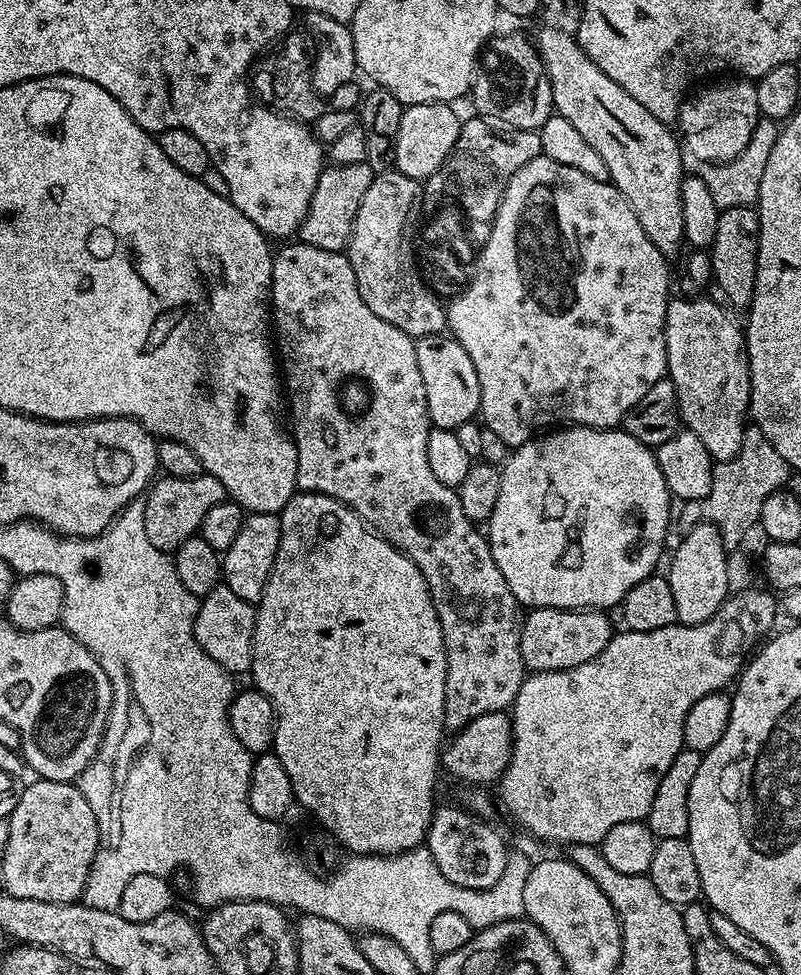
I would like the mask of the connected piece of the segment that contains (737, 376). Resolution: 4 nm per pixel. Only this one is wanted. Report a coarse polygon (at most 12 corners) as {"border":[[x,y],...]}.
{"border":[[672,298],[666,376],[713,461],[742,450],[748,346],[712,300]]}

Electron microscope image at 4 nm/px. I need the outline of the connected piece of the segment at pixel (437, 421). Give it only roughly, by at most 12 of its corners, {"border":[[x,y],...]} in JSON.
{"border":[[451,334],[416,340],[429,421],[480,410],[478,370]]}

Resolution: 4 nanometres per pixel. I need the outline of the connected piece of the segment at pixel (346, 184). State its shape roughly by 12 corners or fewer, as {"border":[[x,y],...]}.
{"border":[[332,164],[318,178],[299,243],[344,252],[372,167]]}

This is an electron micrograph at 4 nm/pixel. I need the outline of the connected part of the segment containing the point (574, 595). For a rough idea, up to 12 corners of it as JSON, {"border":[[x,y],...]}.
{"border":[[564,426],[511,449],[486,539],[525,609],[653,575],[655,451]]}

